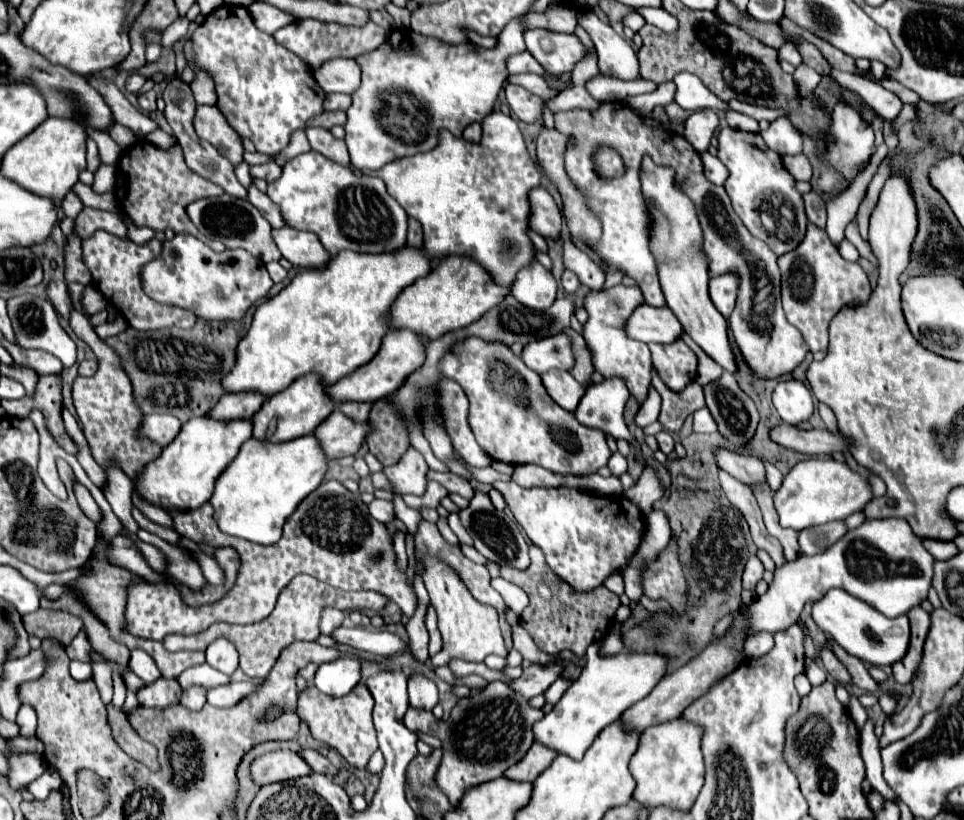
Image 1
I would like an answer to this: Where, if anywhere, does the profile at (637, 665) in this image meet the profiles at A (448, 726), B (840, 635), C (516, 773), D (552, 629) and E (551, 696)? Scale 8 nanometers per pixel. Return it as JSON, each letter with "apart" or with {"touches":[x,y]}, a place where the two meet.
{"A":{"touches":[533,725]},"B":"apart","C":{"touches":[546,747]},"D":{"touches":[588,647]},"E":{"touches":[563,693]}}

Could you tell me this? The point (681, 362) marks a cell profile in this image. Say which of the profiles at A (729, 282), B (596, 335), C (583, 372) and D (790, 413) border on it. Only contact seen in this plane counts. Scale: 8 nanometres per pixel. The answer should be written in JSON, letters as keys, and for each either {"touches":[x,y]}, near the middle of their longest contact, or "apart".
{"A":"apart","B":{"touches":[650,355]},"C":"apart","D":"apart"}

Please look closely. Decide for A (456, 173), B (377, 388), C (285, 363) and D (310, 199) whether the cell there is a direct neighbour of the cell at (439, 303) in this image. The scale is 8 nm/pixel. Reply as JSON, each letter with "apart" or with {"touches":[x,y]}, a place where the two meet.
{"A":{"touches":[481,266]},"B":{"touches":[410,331]},"C":{"touches":[398,295]},"D":"apart"}

